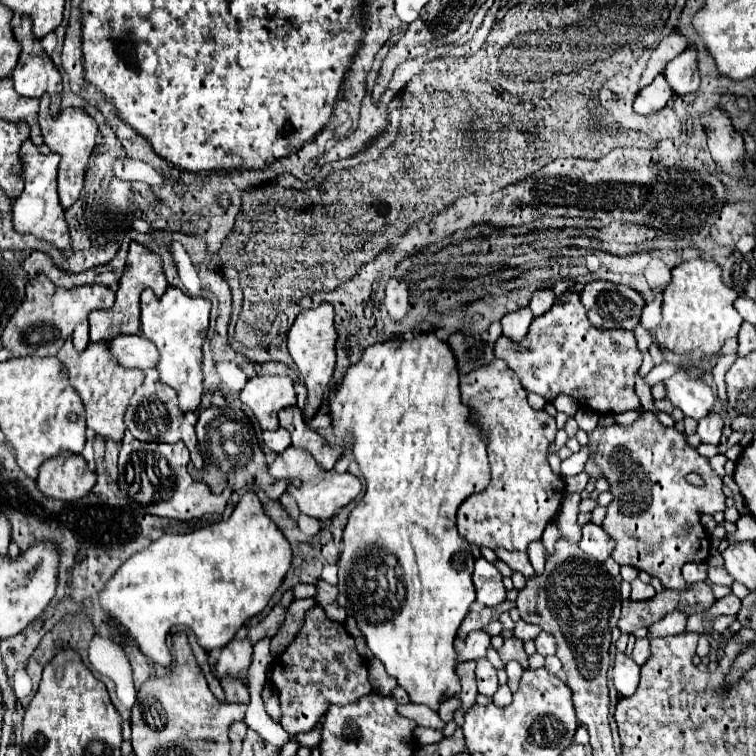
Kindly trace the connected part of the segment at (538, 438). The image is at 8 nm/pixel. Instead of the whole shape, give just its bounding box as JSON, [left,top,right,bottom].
[458,359,566,557]

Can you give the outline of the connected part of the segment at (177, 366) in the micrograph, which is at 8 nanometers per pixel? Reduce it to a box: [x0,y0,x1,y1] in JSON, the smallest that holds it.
[142,287,210,411]

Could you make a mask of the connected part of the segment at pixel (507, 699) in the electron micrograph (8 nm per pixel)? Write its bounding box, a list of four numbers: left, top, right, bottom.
[492,684,512,707]

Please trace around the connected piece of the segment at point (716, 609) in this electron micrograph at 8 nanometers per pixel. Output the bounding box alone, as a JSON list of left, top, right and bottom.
[710,595,740,617]

